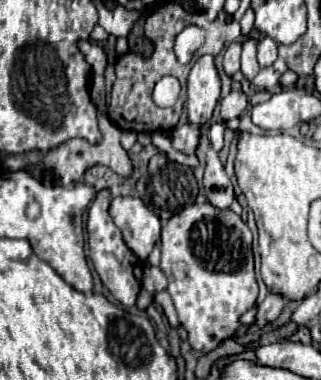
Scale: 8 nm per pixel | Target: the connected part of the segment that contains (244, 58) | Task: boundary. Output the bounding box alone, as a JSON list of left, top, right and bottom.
[241,37,259,79]

